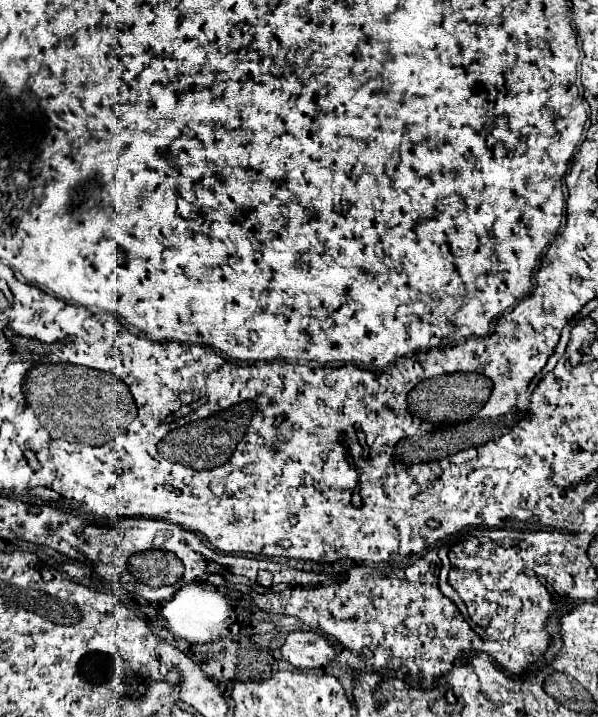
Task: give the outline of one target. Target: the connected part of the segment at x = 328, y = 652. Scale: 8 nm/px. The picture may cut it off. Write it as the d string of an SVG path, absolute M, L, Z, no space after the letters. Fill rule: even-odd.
M297 630L297 632L287 634L285 644L281 646L281 654L295 668L315 670L315 668L323 668L325 664L333 662L335 648L319 632Z

